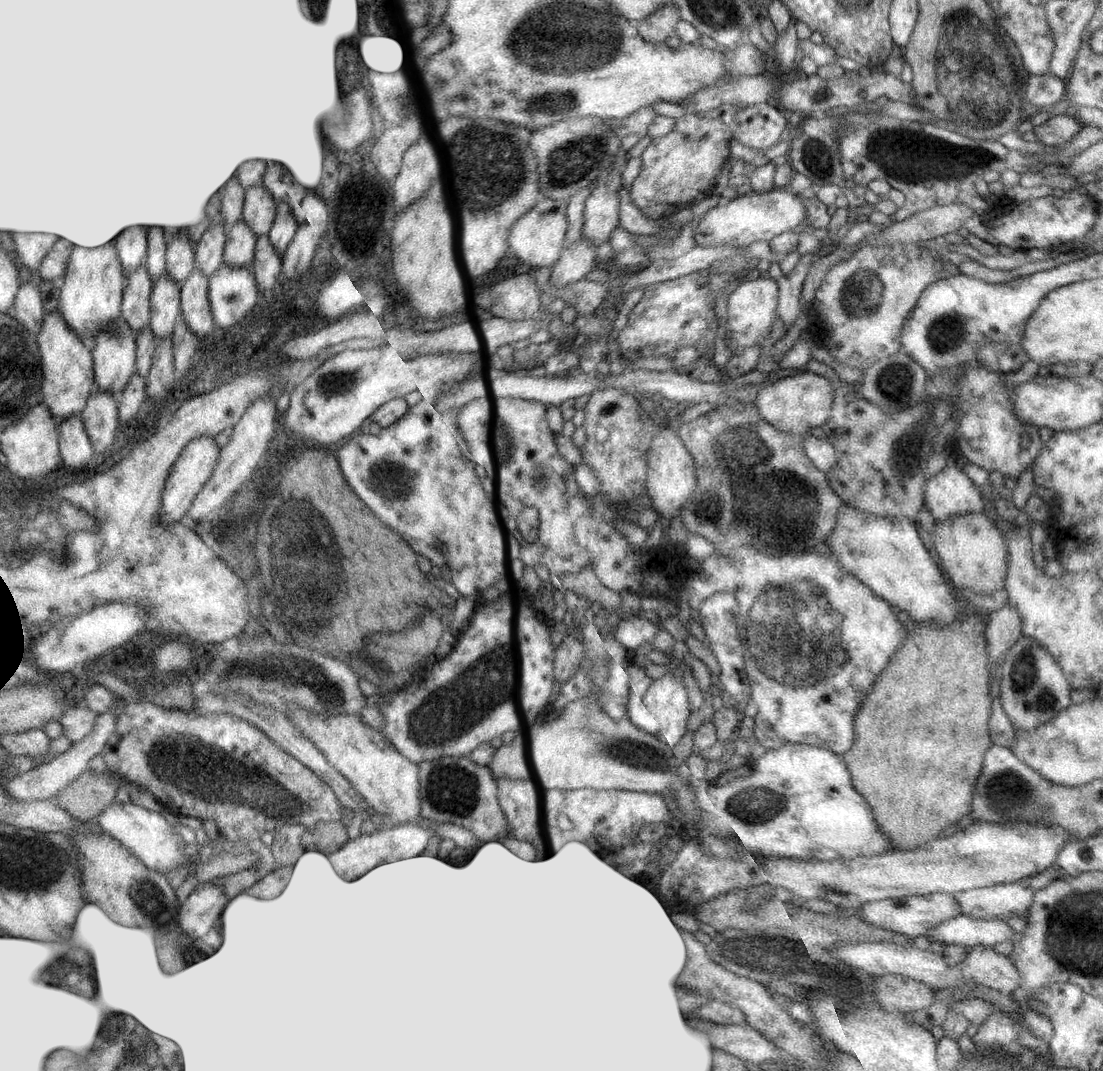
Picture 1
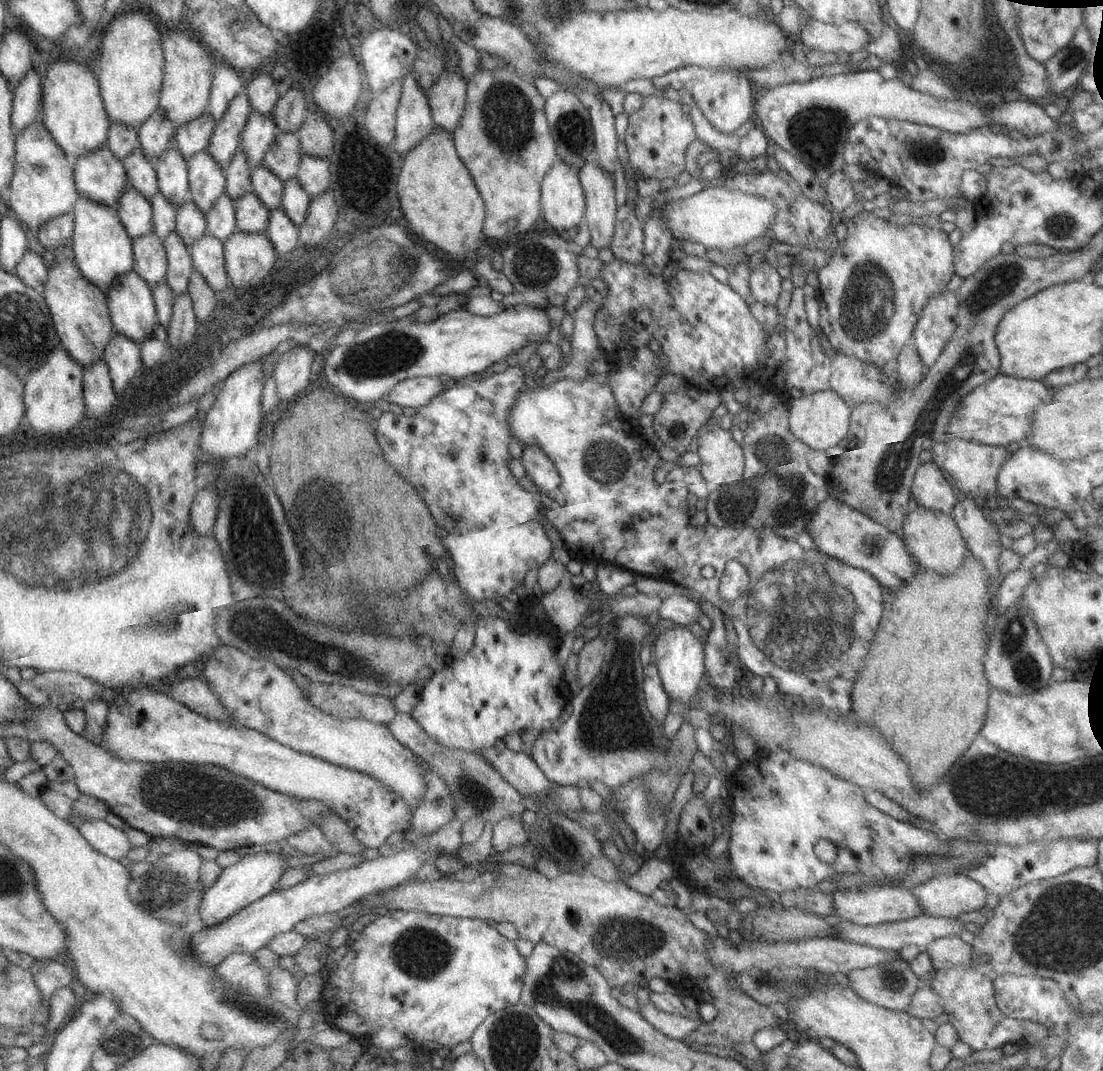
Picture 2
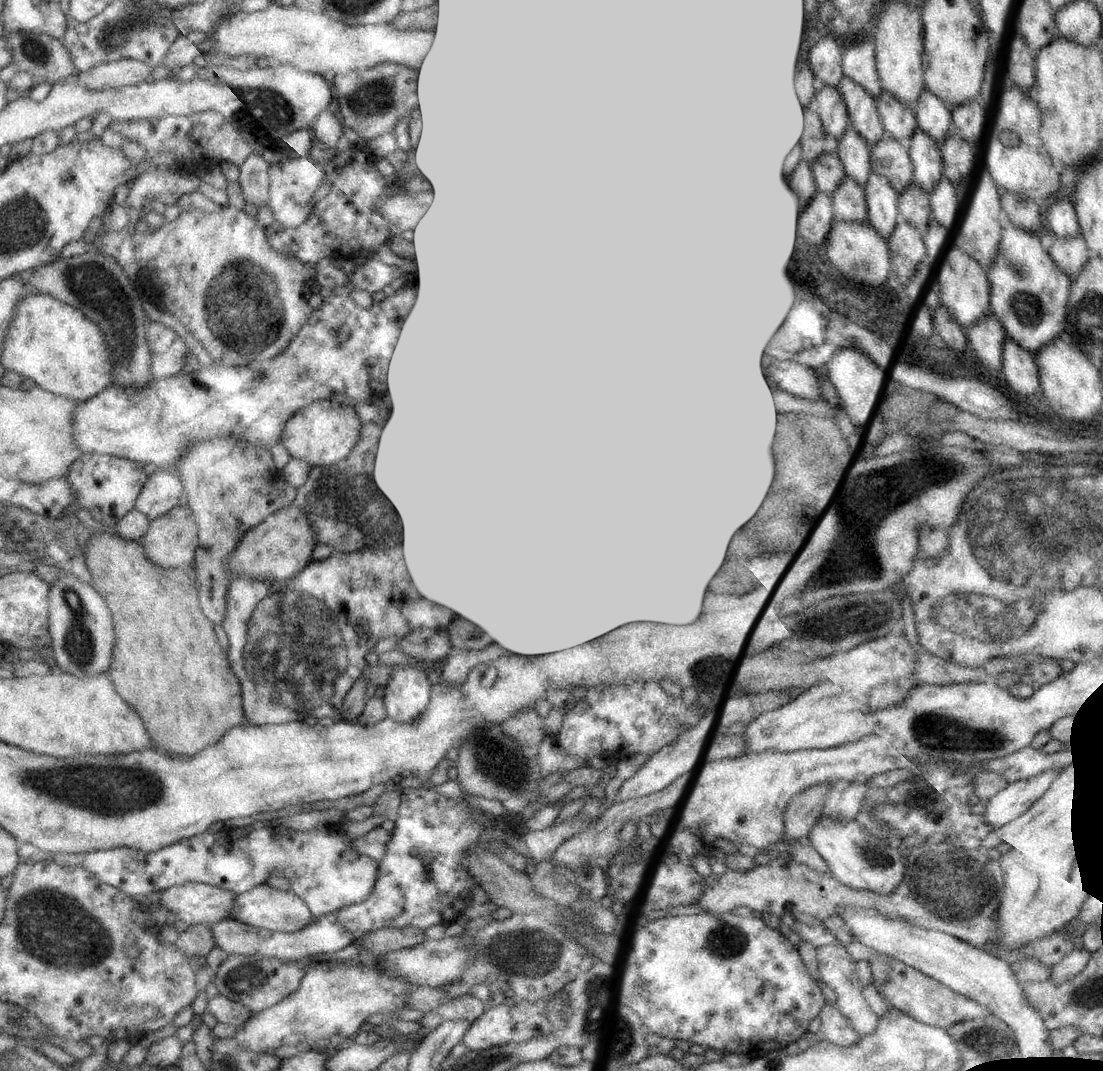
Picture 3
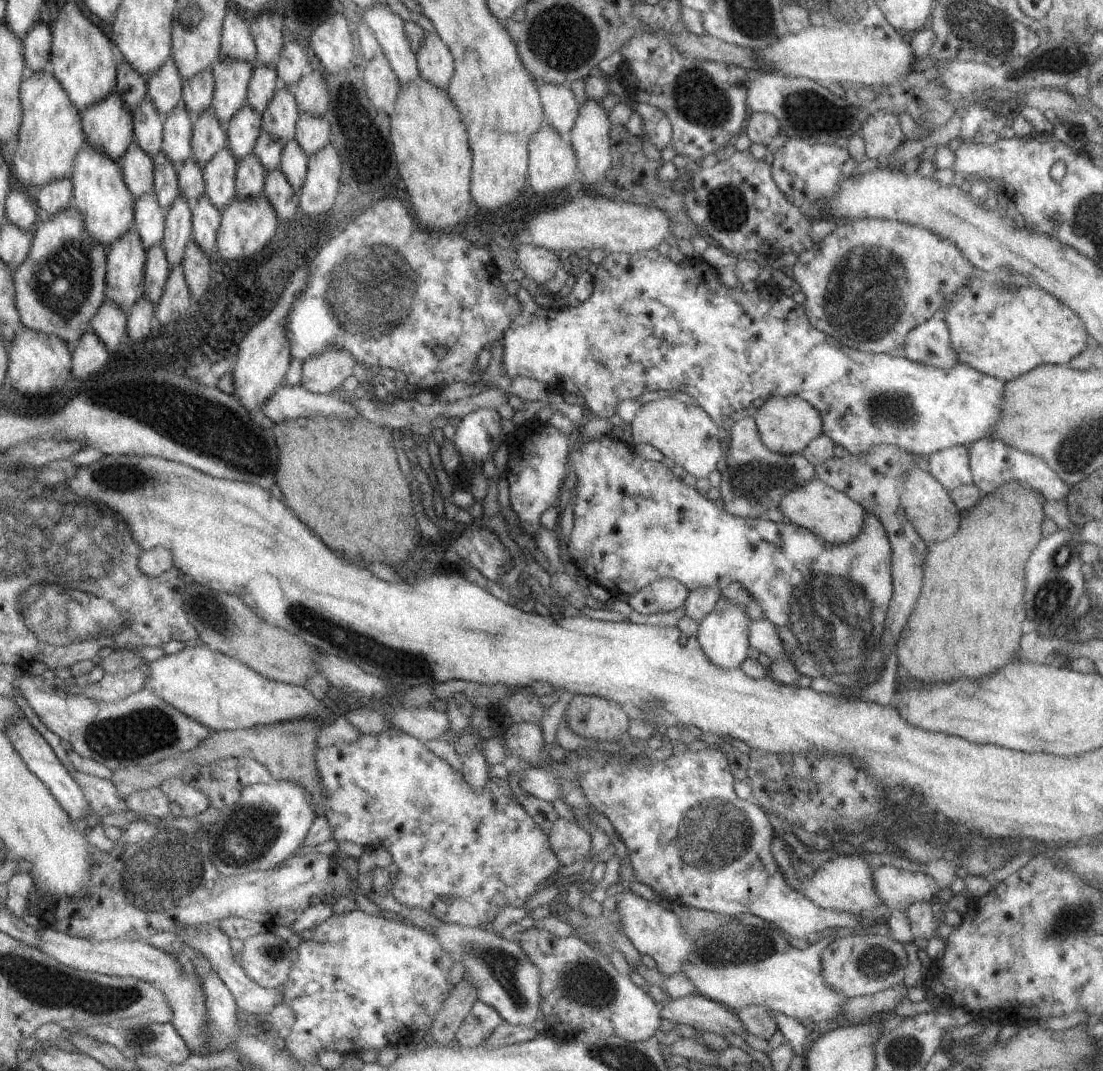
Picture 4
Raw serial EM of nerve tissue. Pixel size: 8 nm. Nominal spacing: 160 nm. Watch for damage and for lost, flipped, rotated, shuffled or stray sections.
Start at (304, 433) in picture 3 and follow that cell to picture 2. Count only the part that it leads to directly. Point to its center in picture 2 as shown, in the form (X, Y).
(821, 421)

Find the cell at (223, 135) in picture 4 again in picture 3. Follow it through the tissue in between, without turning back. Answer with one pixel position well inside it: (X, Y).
(889, 161)

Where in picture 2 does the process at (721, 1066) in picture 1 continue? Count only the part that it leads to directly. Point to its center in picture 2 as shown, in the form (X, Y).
(571, 996)

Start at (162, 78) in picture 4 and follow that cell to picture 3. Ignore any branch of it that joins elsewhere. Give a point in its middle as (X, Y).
(933, 117)

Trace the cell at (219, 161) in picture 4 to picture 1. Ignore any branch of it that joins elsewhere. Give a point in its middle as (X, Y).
(210, 249)

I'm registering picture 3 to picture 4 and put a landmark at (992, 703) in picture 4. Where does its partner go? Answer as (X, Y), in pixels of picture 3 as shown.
(133, 717)

